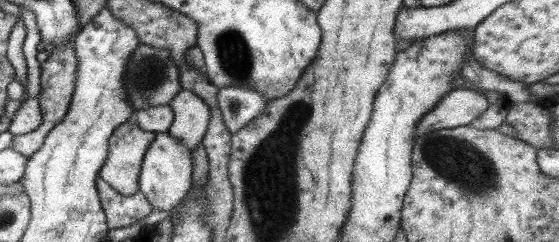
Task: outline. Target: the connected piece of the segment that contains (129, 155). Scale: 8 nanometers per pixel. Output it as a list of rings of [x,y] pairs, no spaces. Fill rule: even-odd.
[[[131,119],[115,127],[109,141],[107,141],[107,157],[105,157],[103,165],[99,169],[98,178],[107,183],[119,195],[127,197],[133,195],[138,190],[137,181],[145,150],[147,150],[149,143],[153,141],[155,136],[151,132],[139,129]]]

